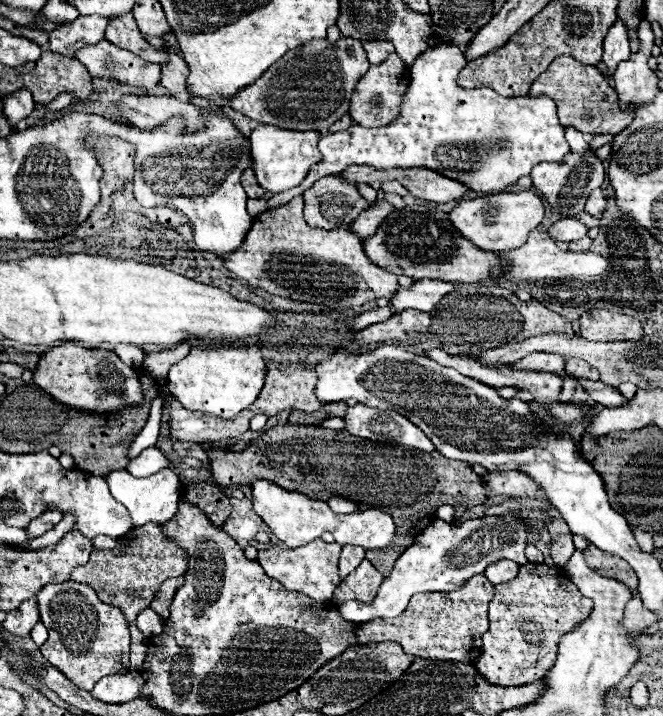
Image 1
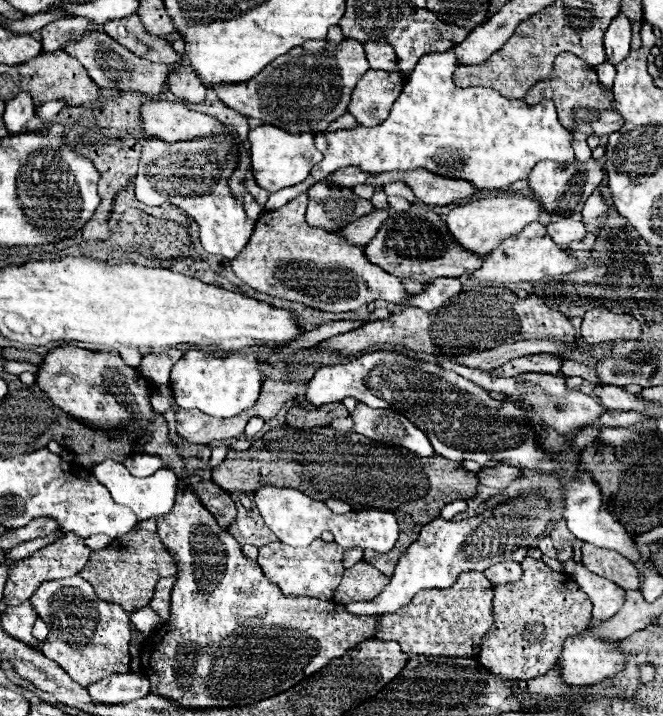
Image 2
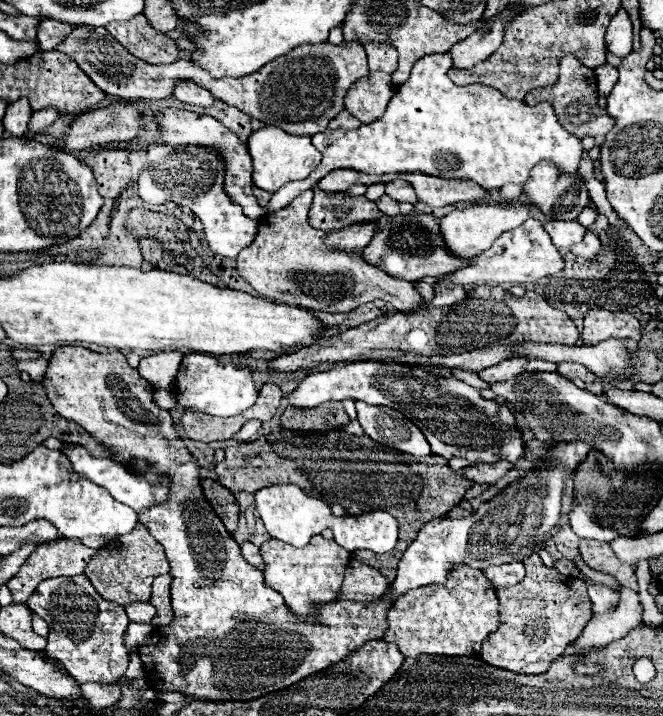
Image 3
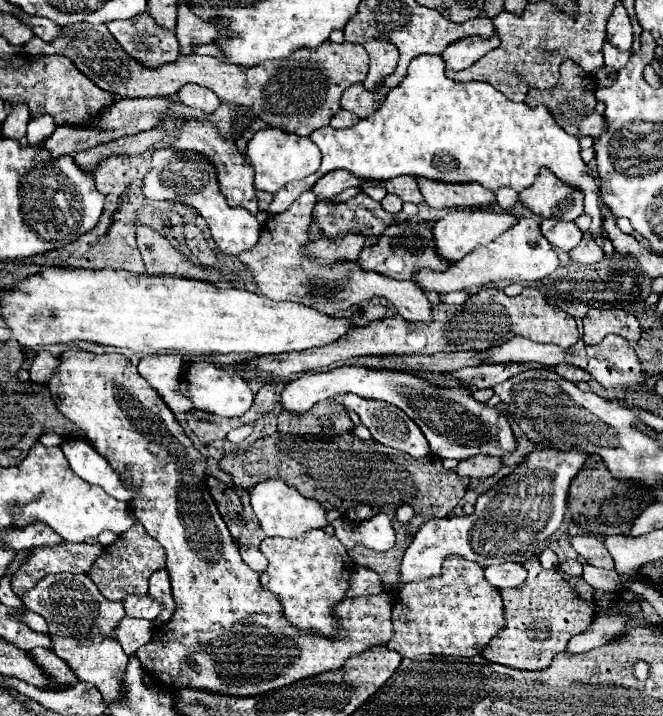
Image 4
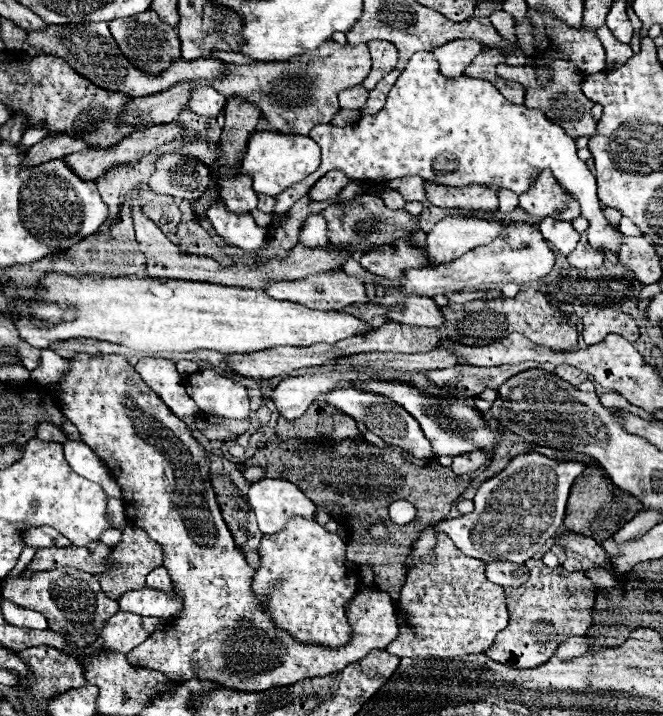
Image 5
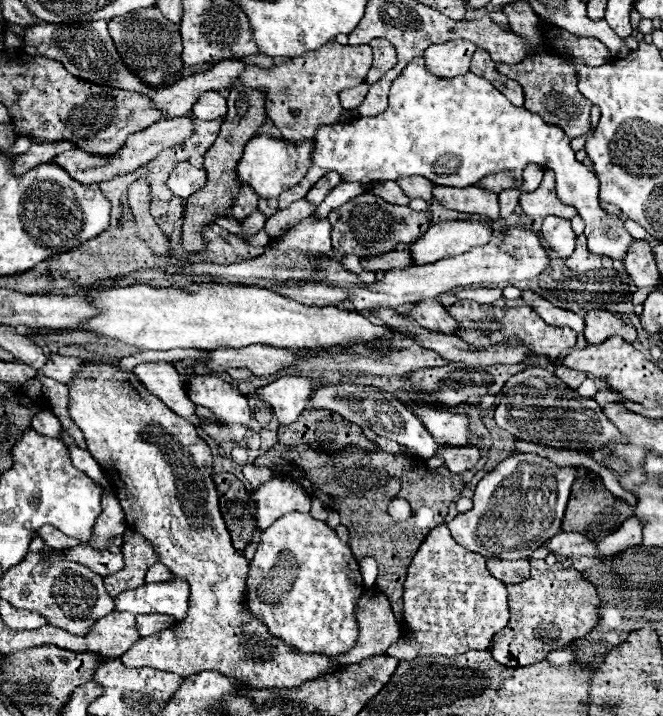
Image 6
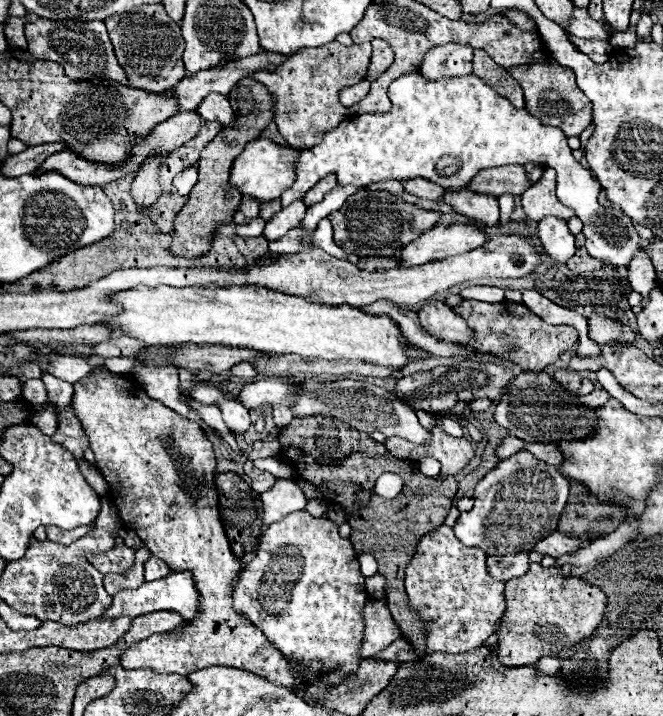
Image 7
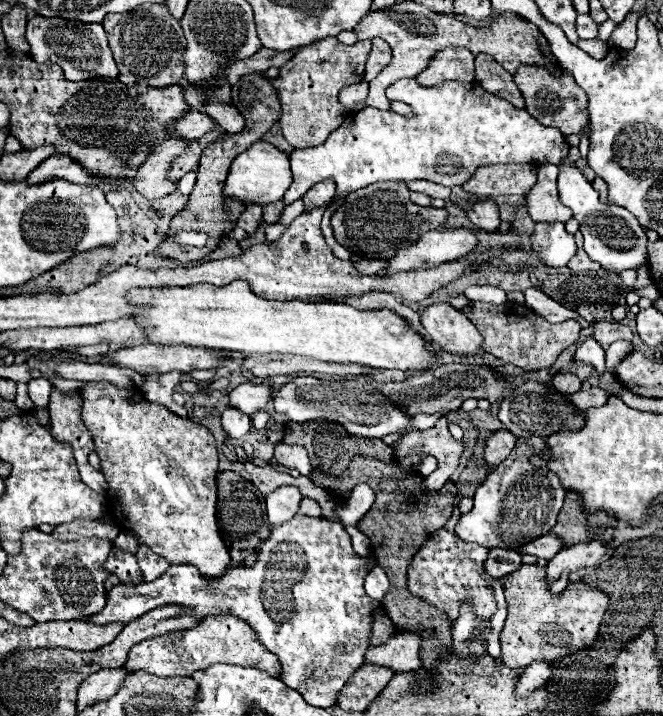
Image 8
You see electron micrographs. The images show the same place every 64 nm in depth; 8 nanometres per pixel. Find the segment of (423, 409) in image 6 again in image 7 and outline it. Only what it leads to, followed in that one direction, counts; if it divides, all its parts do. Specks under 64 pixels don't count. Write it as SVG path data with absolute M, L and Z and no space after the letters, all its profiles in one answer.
M440 416L436 424L438 424L438 426L442 426L450 436L456 436L456 438L462 438L462 436L464 436L462 426L460 426L456 420L450 420L450 418L446 418L446 416Z

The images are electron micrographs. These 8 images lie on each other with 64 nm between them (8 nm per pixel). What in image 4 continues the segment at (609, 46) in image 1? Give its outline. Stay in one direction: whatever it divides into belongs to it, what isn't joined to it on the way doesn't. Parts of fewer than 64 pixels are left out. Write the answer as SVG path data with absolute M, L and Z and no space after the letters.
M616 2L616 8L614 8L612 16L608 18L608 40L618 50L632 48L632 24L630 24L630 18L620 2Z

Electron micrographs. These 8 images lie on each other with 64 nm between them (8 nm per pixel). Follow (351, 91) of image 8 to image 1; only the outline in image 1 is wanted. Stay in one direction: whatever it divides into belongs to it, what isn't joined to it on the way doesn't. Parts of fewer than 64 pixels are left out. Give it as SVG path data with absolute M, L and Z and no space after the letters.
M390 56L390 60L386 60L386 64L374 68L370 66L370 70L360 78L360 84L356 86L352 100L350 100L350 116L356 124L360 126L386 126L390 120L394 120L394 116L398 116L398 108L400 108L400 100L408 88L410 82L410 72L404 68L402 60L398 60L398 56Z

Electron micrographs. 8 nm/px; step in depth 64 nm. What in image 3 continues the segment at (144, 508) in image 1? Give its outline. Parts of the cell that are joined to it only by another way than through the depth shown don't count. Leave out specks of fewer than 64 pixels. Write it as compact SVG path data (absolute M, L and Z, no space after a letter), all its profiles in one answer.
M62 444L62 452L70 458L74 470L80 474L80 476L86 476L90 482L106 488L118 502L122 504L128 504L130 508L134 508L136 512L142 510L142 508L148 508L150 504L158 504L158 500L166 500L166 492L168 492L168 486L170 482L166 478L162 478L158 484L160 486L152 486L152 484L146 484L146 480L138 480L138 476L130 474L126 468L118 466L118 464L112 464L110 458L94 458L84 446L78 446L78 444Z

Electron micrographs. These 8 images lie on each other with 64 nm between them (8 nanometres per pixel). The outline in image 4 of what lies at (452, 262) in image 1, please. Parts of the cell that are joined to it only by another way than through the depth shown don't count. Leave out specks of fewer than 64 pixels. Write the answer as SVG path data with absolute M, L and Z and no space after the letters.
M398 214L398 220L402 220L402 224L390 226L386 230L386 236L382 240L378 240L378 244L370 244L360 252L358 264L364 270L378 272L378 274L384 274L394 280L410 280L410 276L420 268L446 270L452 264L446 260L438 260L438 254L434 252L434 244L430 244L430 240L432 240L430 224L426 224L424 220L416 220L416 218L408 220L404 214Z

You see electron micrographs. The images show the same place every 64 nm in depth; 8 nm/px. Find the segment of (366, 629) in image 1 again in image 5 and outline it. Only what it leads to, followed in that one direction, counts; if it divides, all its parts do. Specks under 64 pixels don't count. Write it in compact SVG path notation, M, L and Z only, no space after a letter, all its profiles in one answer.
M444 532L436 536L432 558L434 564L418 562L408 572L400 596L400 612L396 612L400 632L398 638L388 644L386 652L400 658L456 658L488 650L496 634L508 626L504 588L486 578L486 562L466 556Z

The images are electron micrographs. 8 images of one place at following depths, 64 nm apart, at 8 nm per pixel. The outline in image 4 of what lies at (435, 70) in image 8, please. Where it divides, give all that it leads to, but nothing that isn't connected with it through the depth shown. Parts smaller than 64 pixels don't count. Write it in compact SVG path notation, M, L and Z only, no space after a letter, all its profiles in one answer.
M470 36L466 40L456 40L454 44L450 44L444 52L440 52L440 58L446 64L446 70L458 72L470 68L470 64L480 60L486 52L498 48L498 44L500 44L498 36L494 36L494 40L482 40L480 36Z

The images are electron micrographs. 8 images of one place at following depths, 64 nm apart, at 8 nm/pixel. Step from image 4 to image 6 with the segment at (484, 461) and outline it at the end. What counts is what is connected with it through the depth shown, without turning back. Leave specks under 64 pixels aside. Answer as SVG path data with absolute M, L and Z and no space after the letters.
M470 444L468 446L440 446L434 456L442 458L444 466L454 474L470 470L480 460L478 448Z

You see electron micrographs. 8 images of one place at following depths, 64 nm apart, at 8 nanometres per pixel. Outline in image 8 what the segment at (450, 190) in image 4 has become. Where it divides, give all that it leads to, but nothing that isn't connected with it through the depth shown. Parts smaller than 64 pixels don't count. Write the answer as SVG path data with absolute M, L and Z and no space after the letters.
M484 200L484 202L474 202L474 206L470 206L466 210L468 218L472 220L474 226L478 226L484 232L496 232L500 226L500 216L498 216L498 206L492 200Z

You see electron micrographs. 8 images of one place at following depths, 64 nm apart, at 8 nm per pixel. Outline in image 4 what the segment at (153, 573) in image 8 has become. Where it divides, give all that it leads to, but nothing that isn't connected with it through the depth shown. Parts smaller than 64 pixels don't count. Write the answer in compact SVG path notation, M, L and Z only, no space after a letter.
M158 570L150 576L150 596L162 600L162 604L166 604L162 616L158 616L158 620L162 624L166 624L172 618L174 612L174 600L172 600L172 590L170 590L170 580L168 580L168 572L166 570Z

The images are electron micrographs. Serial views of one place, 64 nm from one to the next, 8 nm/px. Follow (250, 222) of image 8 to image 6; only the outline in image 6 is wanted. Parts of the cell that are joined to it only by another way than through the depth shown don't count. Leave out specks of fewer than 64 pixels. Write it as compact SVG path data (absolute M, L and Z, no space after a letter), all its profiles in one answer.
M242 186L242 188L240 188L240 194L238 194L236 200L234 200L232 216L234 216L238 222L242 222L242 220L246 220L252 212L256 212L256 208L258 208L258 196L256 196L256 192L250 192L250 188Z

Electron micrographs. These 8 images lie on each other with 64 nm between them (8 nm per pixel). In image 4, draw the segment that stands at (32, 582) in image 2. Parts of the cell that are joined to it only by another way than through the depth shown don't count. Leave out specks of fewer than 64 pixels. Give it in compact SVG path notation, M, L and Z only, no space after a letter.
M62 544L58 548L36 548L30 558L20 566L12 578L12 590L16 594L32 588L40 576L58 572L90 572L94 560L102 554L102 544Z

